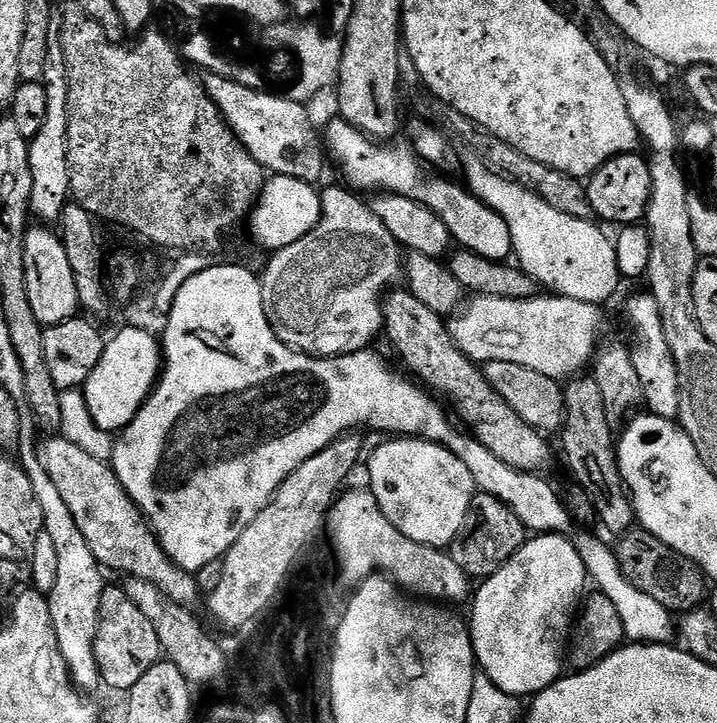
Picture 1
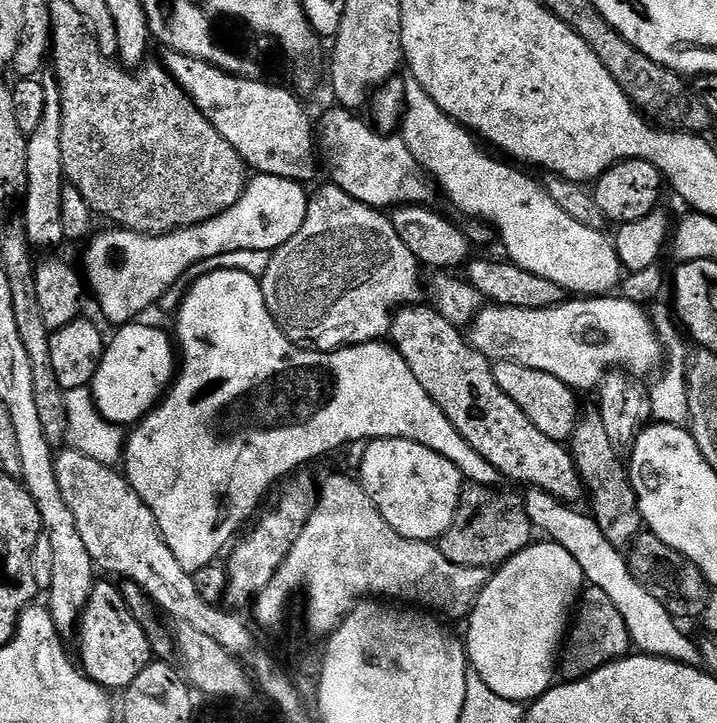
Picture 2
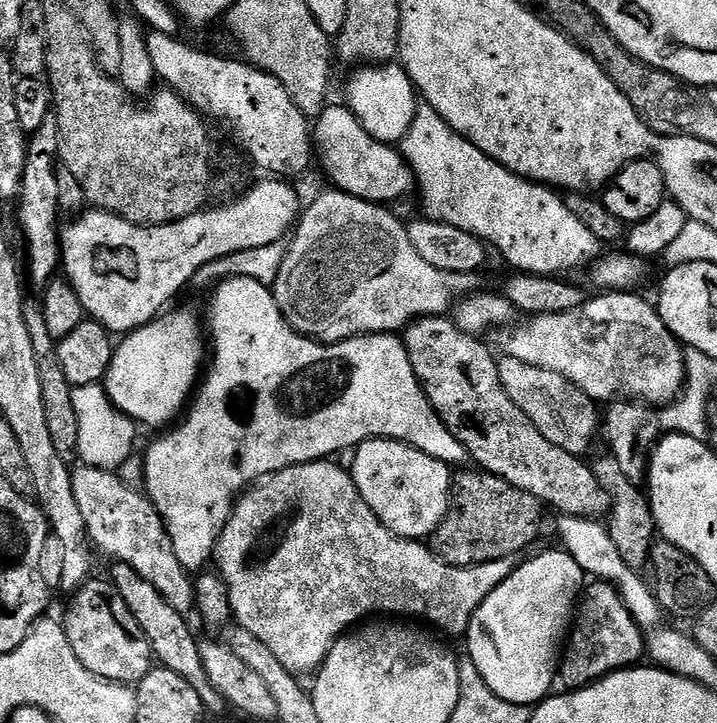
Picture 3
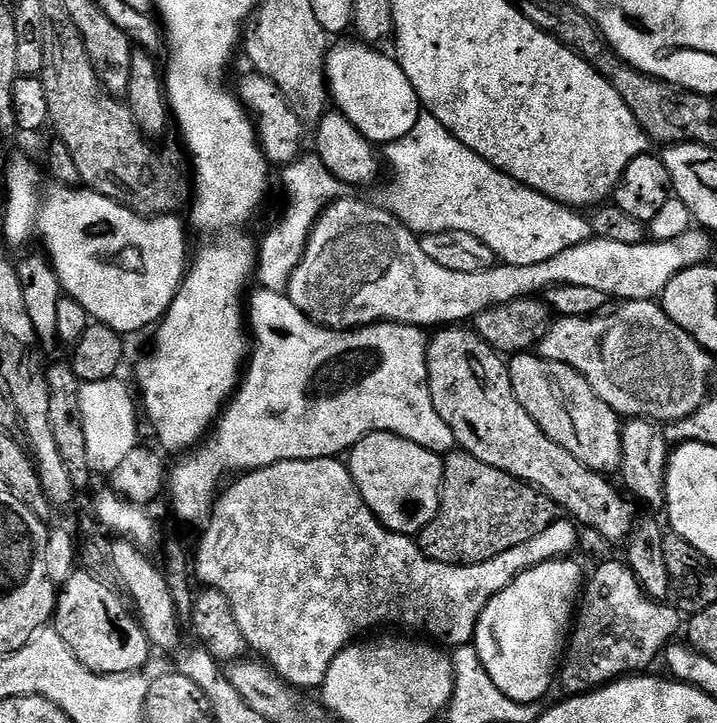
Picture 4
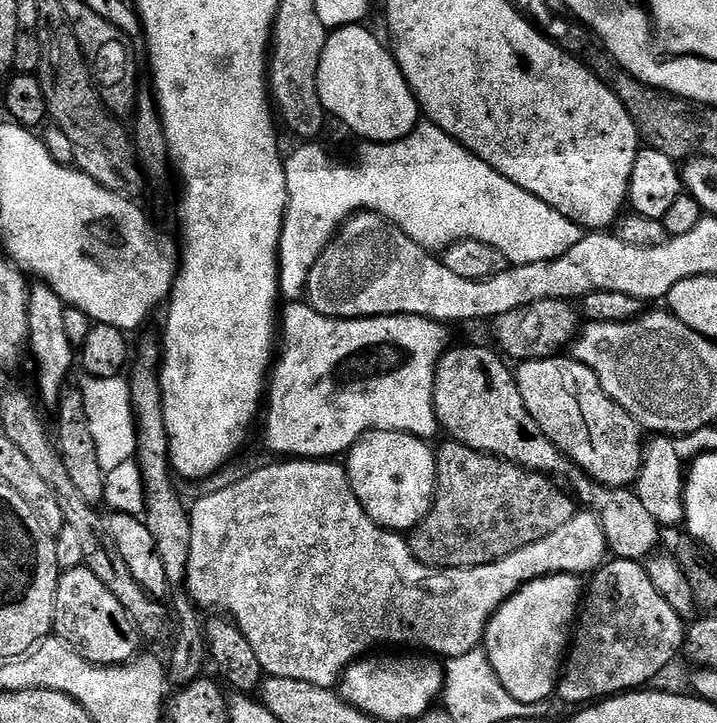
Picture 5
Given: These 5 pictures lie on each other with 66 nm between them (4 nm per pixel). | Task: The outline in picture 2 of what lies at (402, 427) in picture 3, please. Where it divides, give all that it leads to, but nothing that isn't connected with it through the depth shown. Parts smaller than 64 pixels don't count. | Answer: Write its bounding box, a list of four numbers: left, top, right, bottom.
[122,270,502,573]

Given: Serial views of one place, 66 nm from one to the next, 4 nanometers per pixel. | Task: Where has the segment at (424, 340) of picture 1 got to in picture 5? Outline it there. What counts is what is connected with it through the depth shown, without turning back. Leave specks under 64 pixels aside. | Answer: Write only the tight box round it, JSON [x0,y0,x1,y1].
[432,346,662,561]

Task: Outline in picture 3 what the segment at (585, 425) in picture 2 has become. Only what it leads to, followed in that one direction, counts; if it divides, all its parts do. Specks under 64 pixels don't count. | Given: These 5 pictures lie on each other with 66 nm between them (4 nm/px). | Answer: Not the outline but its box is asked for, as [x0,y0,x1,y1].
[591,454,657,570]

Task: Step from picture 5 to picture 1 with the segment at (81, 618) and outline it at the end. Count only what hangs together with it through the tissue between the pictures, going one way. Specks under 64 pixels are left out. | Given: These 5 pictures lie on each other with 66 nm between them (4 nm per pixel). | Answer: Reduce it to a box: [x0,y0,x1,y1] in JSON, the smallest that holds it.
[94,586,162,694]

